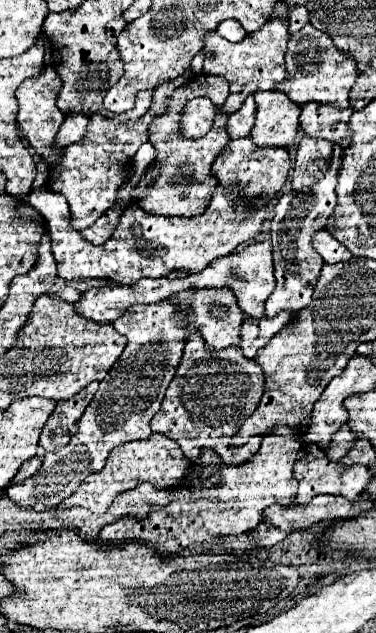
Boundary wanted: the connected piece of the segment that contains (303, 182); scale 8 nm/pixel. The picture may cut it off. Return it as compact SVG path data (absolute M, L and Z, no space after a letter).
M310 136L302 138L292 170L294 192L300 192L302 188L312 188L318 180L324 178L326 170L330 168L332 148L334 144L330 144L328 140L314 140Z

